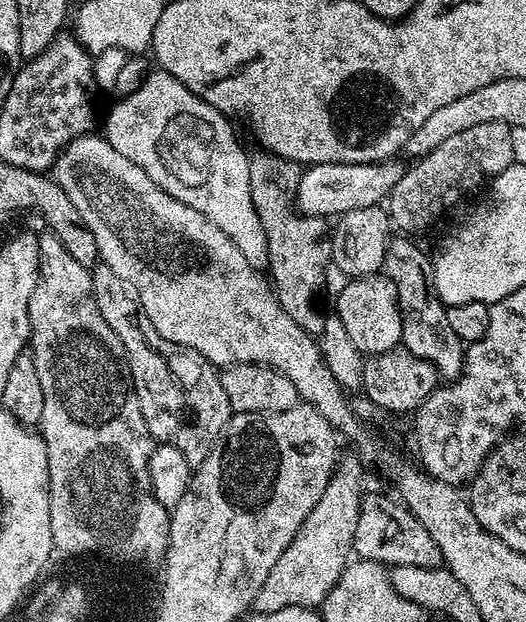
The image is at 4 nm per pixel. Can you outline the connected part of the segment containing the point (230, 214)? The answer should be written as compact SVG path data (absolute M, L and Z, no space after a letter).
M154 70L147 75L132 94L115 99L114 109L104 116L104 135L120 154L124 154L132 162L136 162L156 181L168 194L200 210L224 234L228 234L244 258L255 262L265 261L266 231L262 225L262 217L254 209L250 193L248 152L242 149L238 136L234 133L231 121L223 112L218 112L208 102L204 102L184 82L180 82L171 72Z

